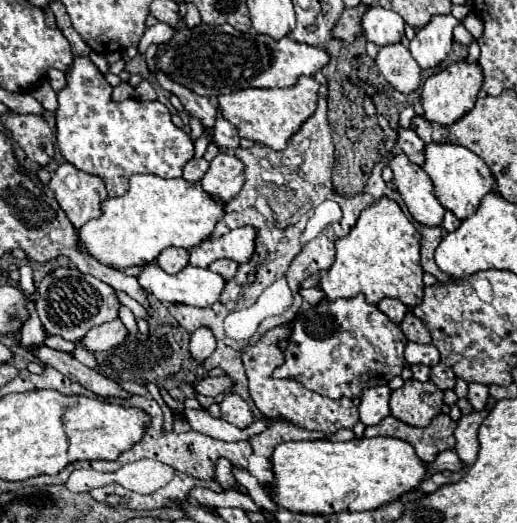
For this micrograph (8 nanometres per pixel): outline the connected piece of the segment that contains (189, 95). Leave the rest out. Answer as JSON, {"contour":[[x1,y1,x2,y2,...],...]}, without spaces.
{"contour":[[156,73,156,79,160,81,160,85,164,89,168,89,170,93,174,93,180,103,184,105,184,111,190,115,190,117,196,117,200,119,200,123,204,125,204,131,212,131,214,127,214,121,216,121,216,107,210,103,208,97,200,97,196,93,192,93,190,89,174,83,168,75,164,73]]}

